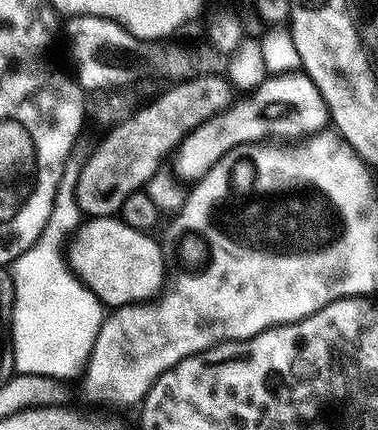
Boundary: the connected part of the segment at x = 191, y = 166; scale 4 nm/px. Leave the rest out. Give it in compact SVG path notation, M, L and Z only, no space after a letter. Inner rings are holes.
M301 71L267 76L251 95L245 97L248 98L237 100L230 108L193 129L174 149L172 173L179 182L199 181L222 156L236 147L262 143L267 139L280 139L276 137L307 139L323 132L330 121L330 112L316 83L312 83L312 79Z

